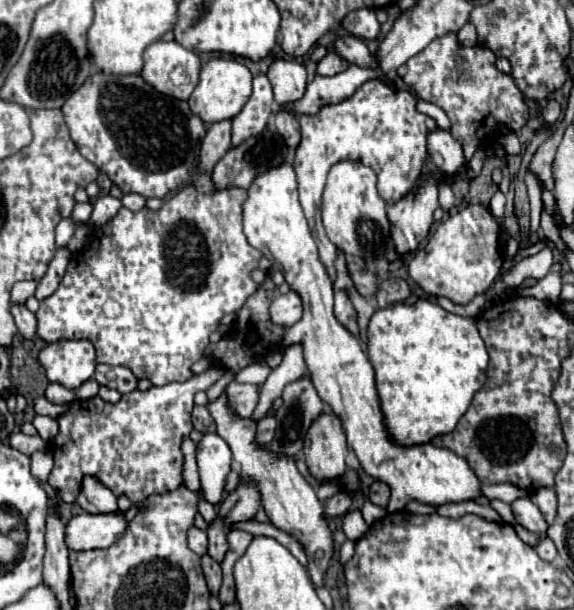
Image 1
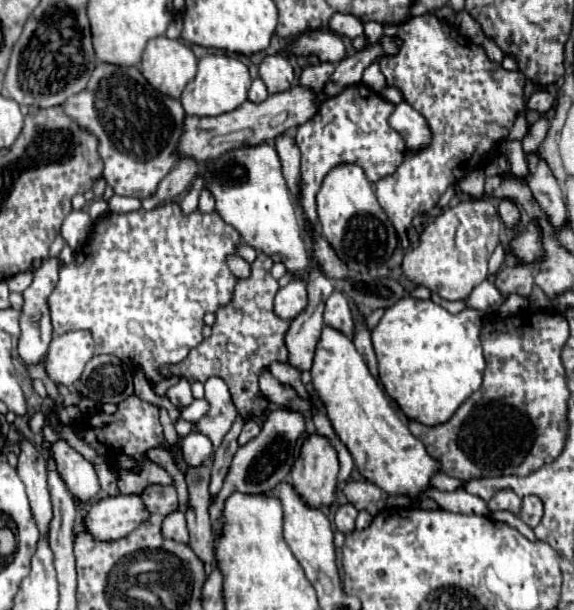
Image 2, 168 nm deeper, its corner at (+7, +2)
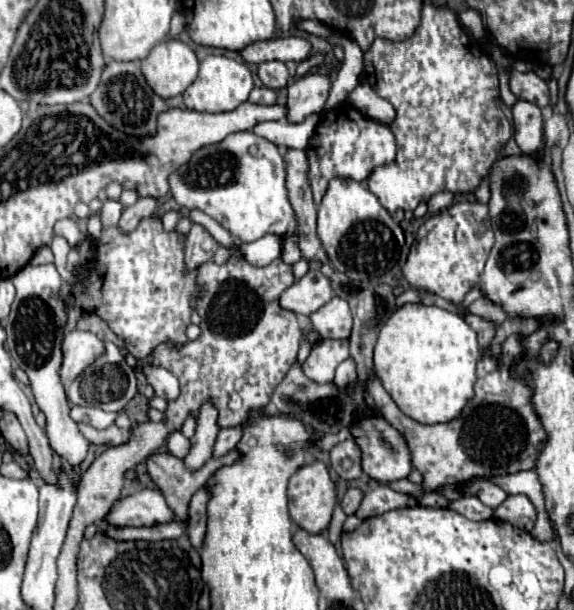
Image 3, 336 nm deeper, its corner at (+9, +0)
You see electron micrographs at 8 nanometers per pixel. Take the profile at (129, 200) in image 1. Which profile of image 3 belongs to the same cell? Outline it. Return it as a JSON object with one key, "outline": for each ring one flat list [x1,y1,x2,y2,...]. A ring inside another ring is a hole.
{"outline":[[108,199,108,201,104,201,104,205,102,205,102,209,100,209,102,225,104,225,104,227,112,227,112,225,116,225,116,223,120,221,122,211,124,211,124,207,122,207,120,201,116,201,116,199]]}

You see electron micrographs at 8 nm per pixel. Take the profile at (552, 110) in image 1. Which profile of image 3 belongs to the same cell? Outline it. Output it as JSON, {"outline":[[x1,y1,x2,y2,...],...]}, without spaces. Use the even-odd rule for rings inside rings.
{"outline":[[508,69,508,73,510,89,518,99,534,103,538,107,548,105,548,85,544,79,540,79,536,73,518,73,514,69]]}

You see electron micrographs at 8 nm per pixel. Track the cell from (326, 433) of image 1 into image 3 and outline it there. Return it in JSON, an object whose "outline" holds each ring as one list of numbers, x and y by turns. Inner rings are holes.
{"outline":[[320,461,308,463,290,477,290,483,288,483,290,517,294,519,296,525,306,529,308,533,322,533,328,527,334,505,336,505,336,489,328,475,328,467,324,463,320,463]]}

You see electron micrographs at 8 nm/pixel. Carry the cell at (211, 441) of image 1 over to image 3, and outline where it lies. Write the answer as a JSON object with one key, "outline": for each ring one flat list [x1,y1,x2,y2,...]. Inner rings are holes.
{"outline":[[174,431,168,439,168,451,178,457,178,459,184,459,190,451,190,441,180,433,180,431]]}

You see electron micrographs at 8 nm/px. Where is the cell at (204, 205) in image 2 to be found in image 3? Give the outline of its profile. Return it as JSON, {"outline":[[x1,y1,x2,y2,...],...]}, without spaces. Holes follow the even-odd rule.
{"outline":[[192,223,190,233,186,237,186,267,196,269,198,265,212,261,214,253,218,249,218,243,214,237,198,223]]}

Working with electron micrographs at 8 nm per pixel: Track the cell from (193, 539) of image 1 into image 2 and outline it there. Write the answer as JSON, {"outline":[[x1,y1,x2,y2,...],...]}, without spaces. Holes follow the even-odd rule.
{"outline":[[180,509,172,511,164,521,162,521,162,537,178,541,178,543,188,543,188,529,186,529,186,517]]}

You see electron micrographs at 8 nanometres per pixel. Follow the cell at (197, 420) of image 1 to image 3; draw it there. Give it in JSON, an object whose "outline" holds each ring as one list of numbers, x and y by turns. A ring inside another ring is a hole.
{"outline":[[144,365,144,373,146,373,148,383,154,387,158,397,162,397,166,401,174,401,180,395,180,383,170,371,166,371,162,367]]}

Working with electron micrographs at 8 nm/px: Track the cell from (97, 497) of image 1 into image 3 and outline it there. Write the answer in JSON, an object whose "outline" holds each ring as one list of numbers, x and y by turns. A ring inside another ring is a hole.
{"outline":[[26,265,12,277,12,281,16,285,16,299,6,319,8,351,14,363,26,371,36,403,46,415,46,435,50,439,50,447,62,457,64,463,68,463,70,467,80,467,80,463,88,455,88,439,78,429,78,423,68,415,70,407,58,375,62,359,60,343,64,339,66,325,66,311,58,297,62,279,54,265]]}

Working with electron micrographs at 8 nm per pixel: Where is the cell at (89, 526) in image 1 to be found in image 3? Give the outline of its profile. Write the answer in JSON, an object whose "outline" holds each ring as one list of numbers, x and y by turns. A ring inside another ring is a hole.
{"outline":[[138,489,132,495,118,499,104,517,112,527,150,527,172,519,174,513,158,489]]}

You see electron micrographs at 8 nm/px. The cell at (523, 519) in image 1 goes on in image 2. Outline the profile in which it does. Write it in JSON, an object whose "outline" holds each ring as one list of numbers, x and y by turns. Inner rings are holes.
{"outline":[[502,489,498,493,494,493,494,497,490,499,490,509,492,511,500,511,500,509,506,509,514,515,520,513,520,505,522,505,522,499,512,491,512,489]]}

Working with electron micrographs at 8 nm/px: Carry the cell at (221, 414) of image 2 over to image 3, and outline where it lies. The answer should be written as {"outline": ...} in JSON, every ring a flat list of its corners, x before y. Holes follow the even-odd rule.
{"outline":[[206,401,200,411,198,411,198,419,196,419,196,433,190,439,192,449,190,453,184,457,184,463,188,469,200,469,214,453,214,443,218,437,220,425,218,425,218,409,212,401]]}

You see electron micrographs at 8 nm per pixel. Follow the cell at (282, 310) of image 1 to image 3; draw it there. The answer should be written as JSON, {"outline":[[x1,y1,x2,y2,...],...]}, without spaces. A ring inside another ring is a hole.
{"outline":[[310,269,280,295,280,307,296,315,312,315,328,303,328,299,332,299,330,281,320,273,320,269]]}

